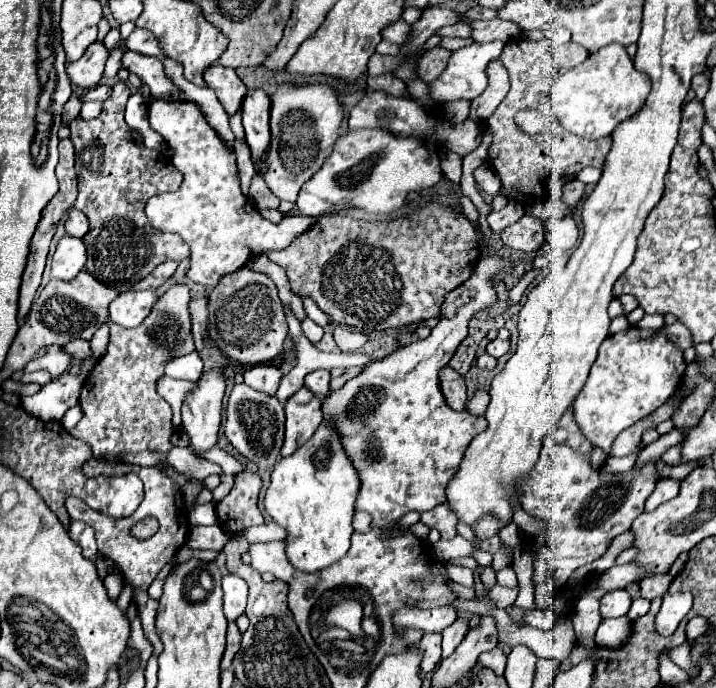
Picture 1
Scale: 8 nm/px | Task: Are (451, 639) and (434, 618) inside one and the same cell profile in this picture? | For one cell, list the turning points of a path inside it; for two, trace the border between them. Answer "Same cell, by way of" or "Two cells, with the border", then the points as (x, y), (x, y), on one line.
Two cells, with the border (441, 633), (444, 629), (446, 629), (446, 627), (449, 627), (450, 625), (452, 625), (452, 623), (454, 623), (454, 621), (456, 621), (458, 613)

